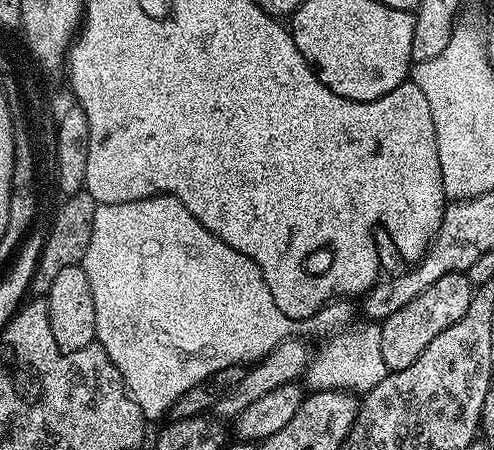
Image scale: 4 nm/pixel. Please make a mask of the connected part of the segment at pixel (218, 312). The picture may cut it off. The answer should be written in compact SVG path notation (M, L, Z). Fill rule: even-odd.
M171 195L96 206L93 237L89 237L89 249L85 249L81 266L85 277L89 277L89 289L93 289L97 313L95 338L109 353L109 361L121 373L121 381L125 381L127 392L147 421L162 420L182 395L221 369L254 365L279 343L298 335L307 337L315 323L319 327L335 327L347 319L348 304L343 301L328 303L313 318L296 322L285 317L277 309L258 265L209 233Z

